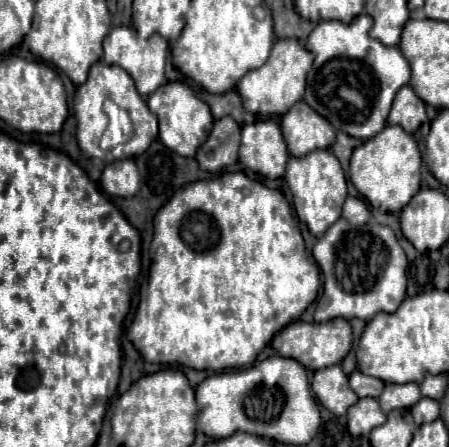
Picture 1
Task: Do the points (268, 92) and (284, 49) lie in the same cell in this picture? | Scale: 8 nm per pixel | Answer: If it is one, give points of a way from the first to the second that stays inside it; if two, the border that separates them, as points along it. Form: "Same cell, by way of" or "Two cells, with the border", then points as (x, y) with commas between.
Same cell, by way of (288, 71)

